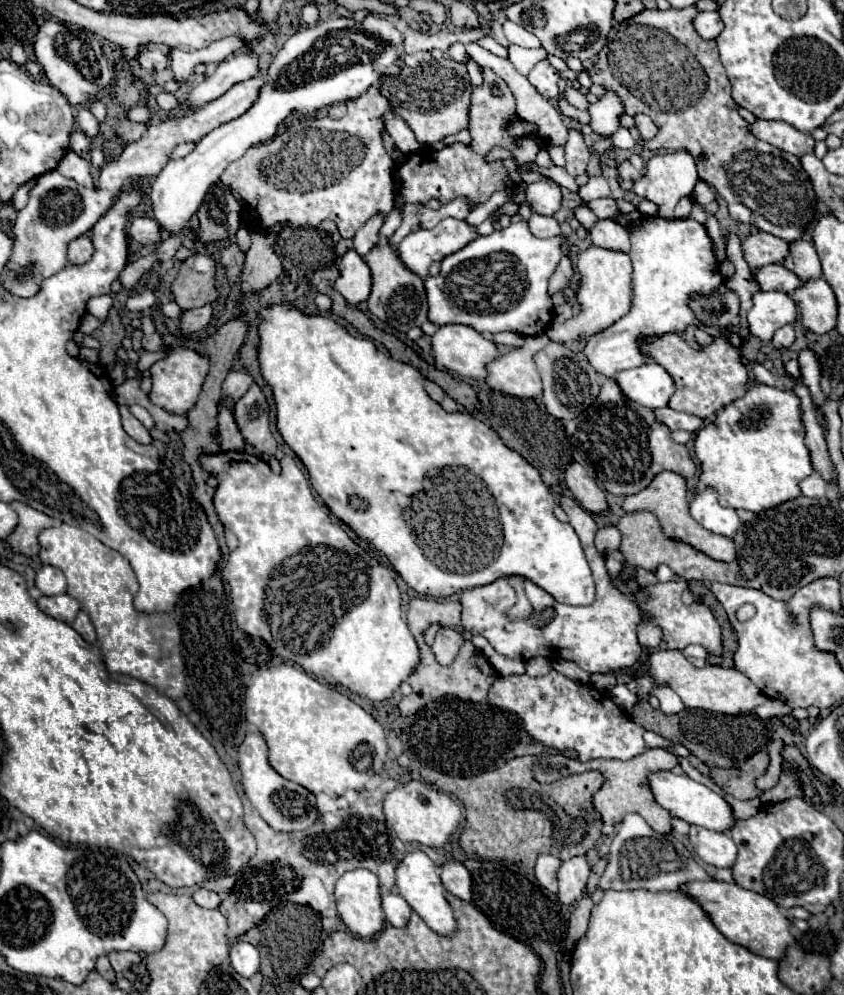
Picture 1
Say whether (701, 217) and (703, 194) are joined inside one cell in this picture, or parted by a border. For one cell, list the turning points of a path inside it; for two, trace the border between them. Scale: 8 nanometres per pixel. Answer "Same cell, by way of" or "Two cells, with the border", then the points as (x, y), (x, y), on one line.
Two cells, with the border (695, 205), (710, 205), (712, 202), (716, 202)

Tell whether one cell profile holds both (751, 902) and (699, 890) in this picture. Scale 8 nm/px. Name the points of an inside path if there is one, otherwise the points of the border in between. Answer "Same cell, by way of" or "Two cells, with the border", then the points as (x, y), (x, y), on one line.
Same cell, by way of (733, 891)

